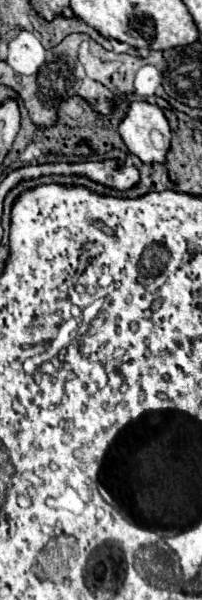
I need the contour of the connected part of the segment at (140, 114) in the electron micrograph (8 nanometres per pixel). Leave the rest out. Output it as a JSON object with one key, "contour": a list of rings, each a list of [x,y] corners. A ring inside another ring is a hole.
{"contour":[[[146,101],[130,103],[128,115],[124,117],[118,129],[128,151],[134,153],[142,163],[166,163],[172,133],[158,105]]]}

